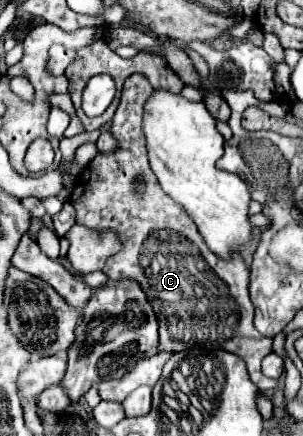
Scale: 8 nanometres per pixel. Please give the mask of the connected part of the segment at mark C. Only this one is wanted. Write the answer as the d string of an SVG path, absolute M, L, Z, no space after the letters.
M130 75L124 81L122 95L118 109L112 119L110 133L116 139L118 147L112 153L100 153L82 169L74 179L74 189L70 195L70 203L76 207L76 223L90 227L94 231L114 231L122 239L122 251L118 255L112 255L110 261L106 261L104 273L110 281L118 279L134 279L146 291L146 297L150 299L150 305L154 307L154 313L158 317L160 325L160 349L168 353L176 353L182 349L190 349L196 345L204 345L208 349L224 349L230 353L238 353L246 361L250 381L260 391L270 391L276 387L274 379L268 379L260 371L260 359L264 359L268 353L272 353L272 339L264 337L254 329L254 305L248 295L250 285L250 269L240 253L230 255L230 259L222 259L214 255L202 235L198 235L198 229L194 227L194 221L186 215L186 211L170 197L166 195L156 175L150 169L148 153L146 153L146 139L142 133L142 107L144 101L150 97L154 89L150 87L148 79L144 75Z

